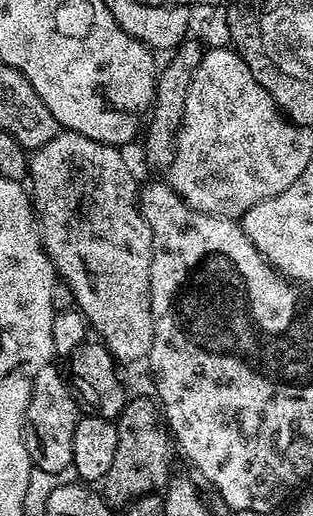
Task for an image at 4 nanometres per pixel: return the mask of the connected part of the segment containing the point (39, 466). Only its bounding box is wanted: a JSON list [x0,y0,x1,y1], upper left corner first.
[24,365,82,477]

